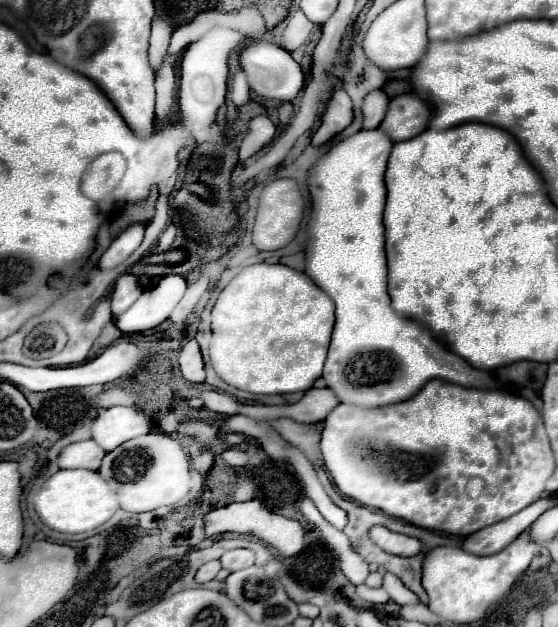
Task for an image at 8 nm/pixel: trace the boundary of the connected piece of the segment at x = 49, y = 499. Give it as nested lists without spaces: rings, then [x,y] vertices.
[[[58,470],[54,476],[50,476],[44,482],[40,492],[36,494],[34,506],[36,506],[38,516],[48,528],[56,532],[64,532],[64,534],[78,534],[78,532],[96,530],[104,522],[108,522],[118,510],[118,500],[114,496],[114,490],[106,484],[106,480],[102,480],[98,472]]]

